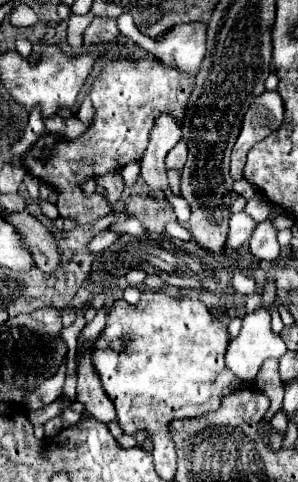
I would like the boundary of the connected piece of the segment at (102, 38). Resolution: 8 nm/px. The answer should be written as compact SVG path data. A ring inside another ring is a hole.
M94 18L92 24L84 32L84 42L116 42L118 40L118 28L114 18Z

